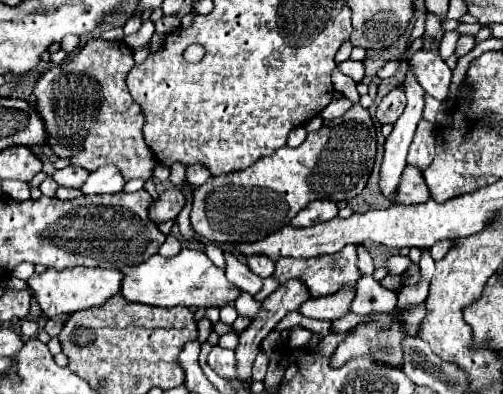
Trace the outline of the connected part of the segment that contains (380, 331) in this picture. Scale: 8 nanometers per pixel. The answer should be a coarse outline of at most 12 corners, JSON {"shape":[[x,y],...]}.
{"shape":[[426,305],[372,313],[332,353],[332,367],[372,355],[402,367],[402,339],[418,337]]}

